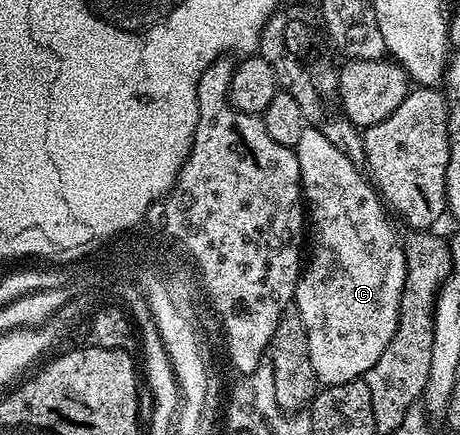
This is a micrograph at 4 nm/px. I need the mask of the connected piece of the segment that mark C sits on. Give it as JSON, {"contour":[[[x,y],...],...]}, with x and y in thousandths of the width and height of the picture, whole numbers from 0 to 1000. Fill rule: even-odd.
{"contour":[[[665,287],[659,313],[650,313],[650,331],[641,343],[650,368],[650,395],[654,398],[654,441],[667,474],[672,464],[674,478],[680,480],[680,501],[676,492],[680,586],[674,593],[670,586],[667,609],[657,618],[652,639],[646,641],[641,710],[665,749],[676,839],[685,851],[691,880],[700,890],[754,883],[763,874],[793,862],[811,844],[815,828],[824,828],[824,818],[833,818],[833,800],[841,800],[841,791],[850,791],[850,772],[859,772],[859,754],[867,736],[867,699],[872,697],[876,653],[880,651],[880,570],[874,549],[870,545],[863,549],[863,538],[854,531],[852,515],[846,513],[848,494],[841,490],[839,476],[833,471],[830,457],[824,453],[809,416],[787,393],[785,402],[776,393],[783,391],[778,375],[767,372],[735,336],[720,331],[720,322],[711,322],[711,313],[702,313],[702,303],[689,297],[687,287]]]}

